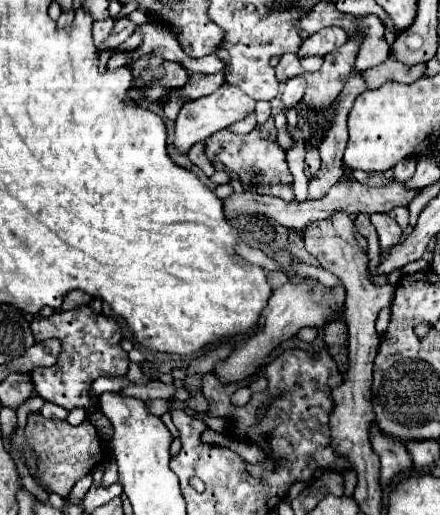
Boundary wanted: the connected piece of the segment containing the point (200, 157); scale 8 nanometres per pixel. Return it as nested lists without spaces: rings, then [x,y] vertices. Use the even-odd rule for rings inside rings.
[[[202,141],[202,143],[196,143],[190,151],[188,151],[188,157],[190,157],[190,161],[194,163],[194,165],[198,165],[208,177],[214,173],[214,165],[206,159],[206,153],[204,153],[204,149],[206,149],[206,143]]]

